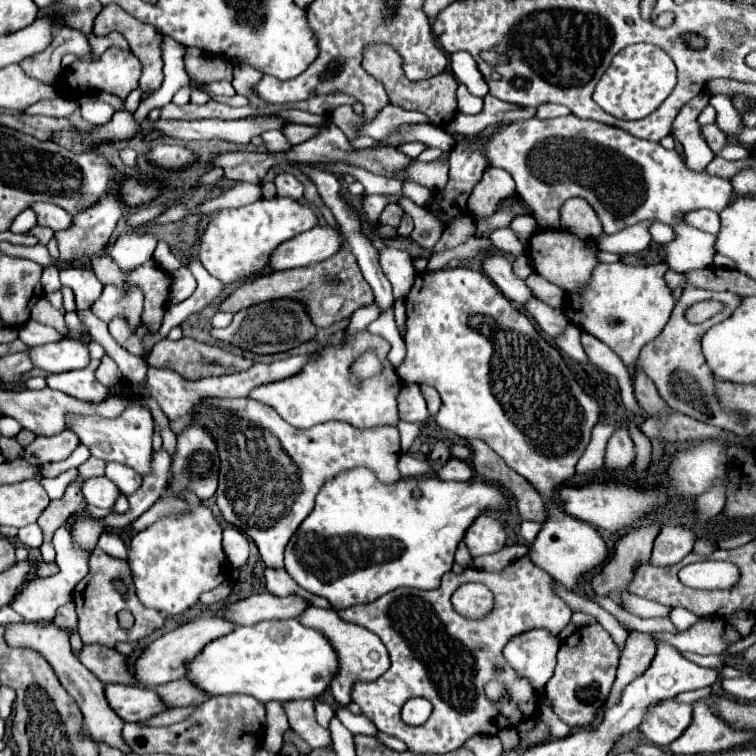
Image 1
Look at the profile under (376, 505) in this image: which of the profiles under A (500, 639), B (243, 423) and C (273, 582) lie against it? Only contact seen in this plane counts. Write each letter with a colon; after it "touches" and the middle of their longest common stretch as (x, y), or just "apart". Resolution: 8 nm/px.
A: touches (395, 589)
B: touches (318, 492)
C: touches (293, 579)

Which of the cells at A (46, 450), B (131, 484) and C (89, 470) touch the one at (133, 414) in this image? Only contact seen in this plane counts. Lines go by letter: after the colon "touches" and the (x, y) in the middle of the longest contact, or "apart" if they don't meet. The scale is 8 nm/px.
A: touches (75, 434)
B: touches (125, 465)
C: touches (99, 458)

